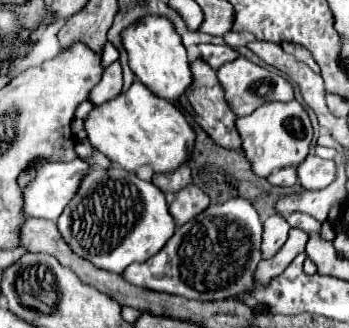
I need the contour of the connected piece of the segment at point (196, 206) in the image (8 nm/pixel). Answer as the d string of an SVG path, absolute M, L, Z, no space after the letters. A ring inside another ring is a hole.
M189 184L175 194L175 200L169 204L169 212L175 218L177 226L183 226L187 220L203 212L203 208L207 208L207 202L209 196L203 190L199 190L195 184Z

